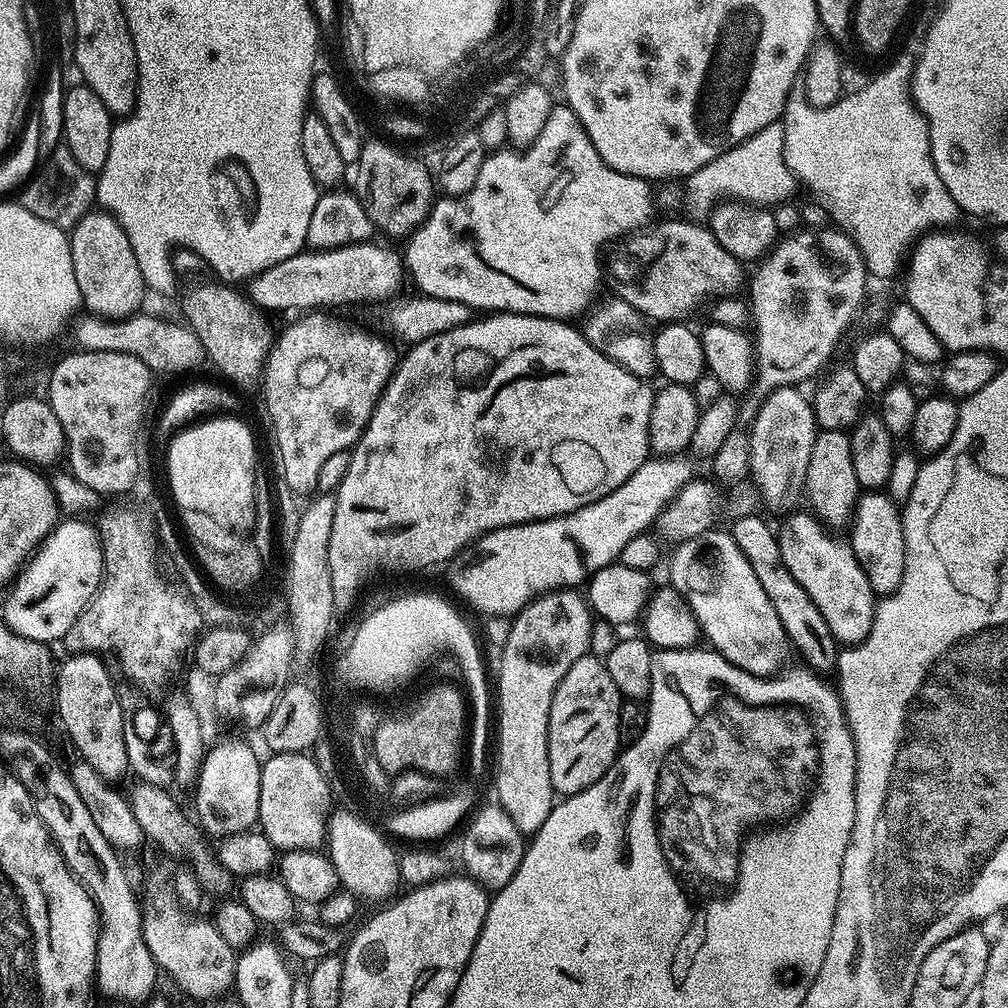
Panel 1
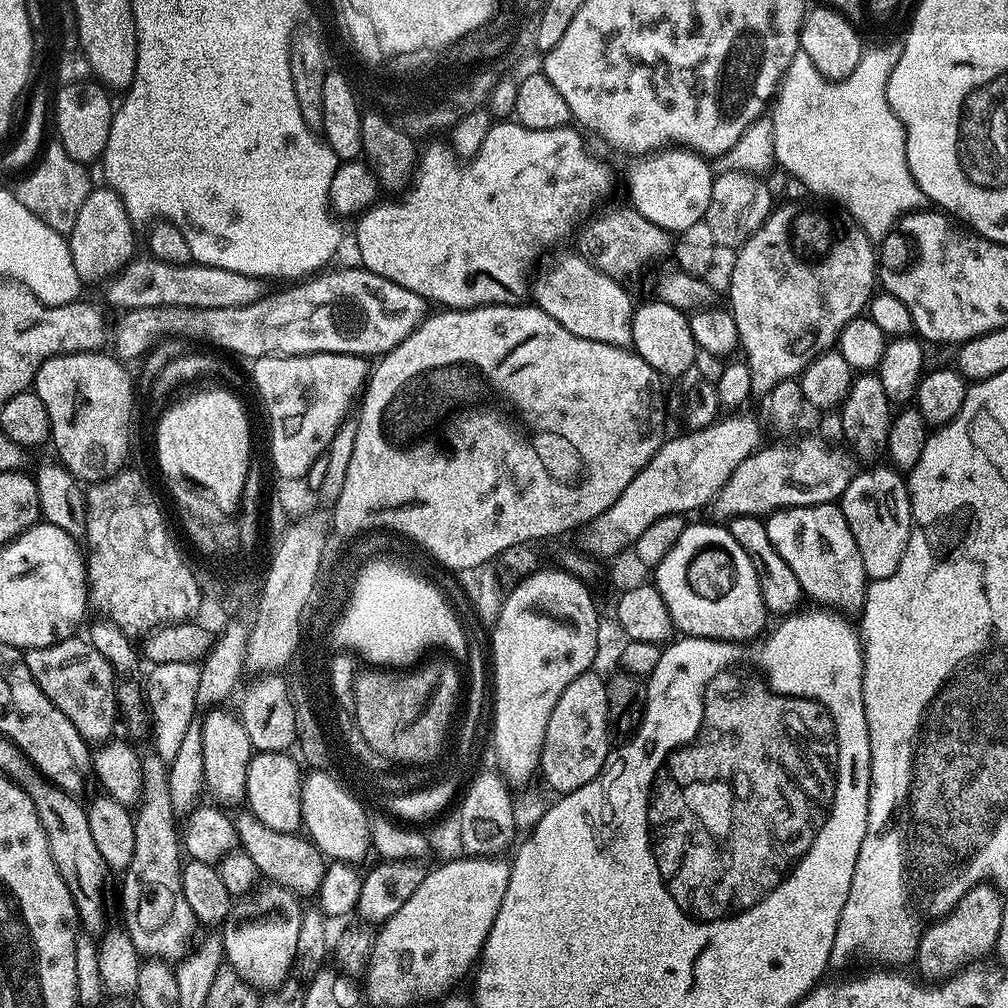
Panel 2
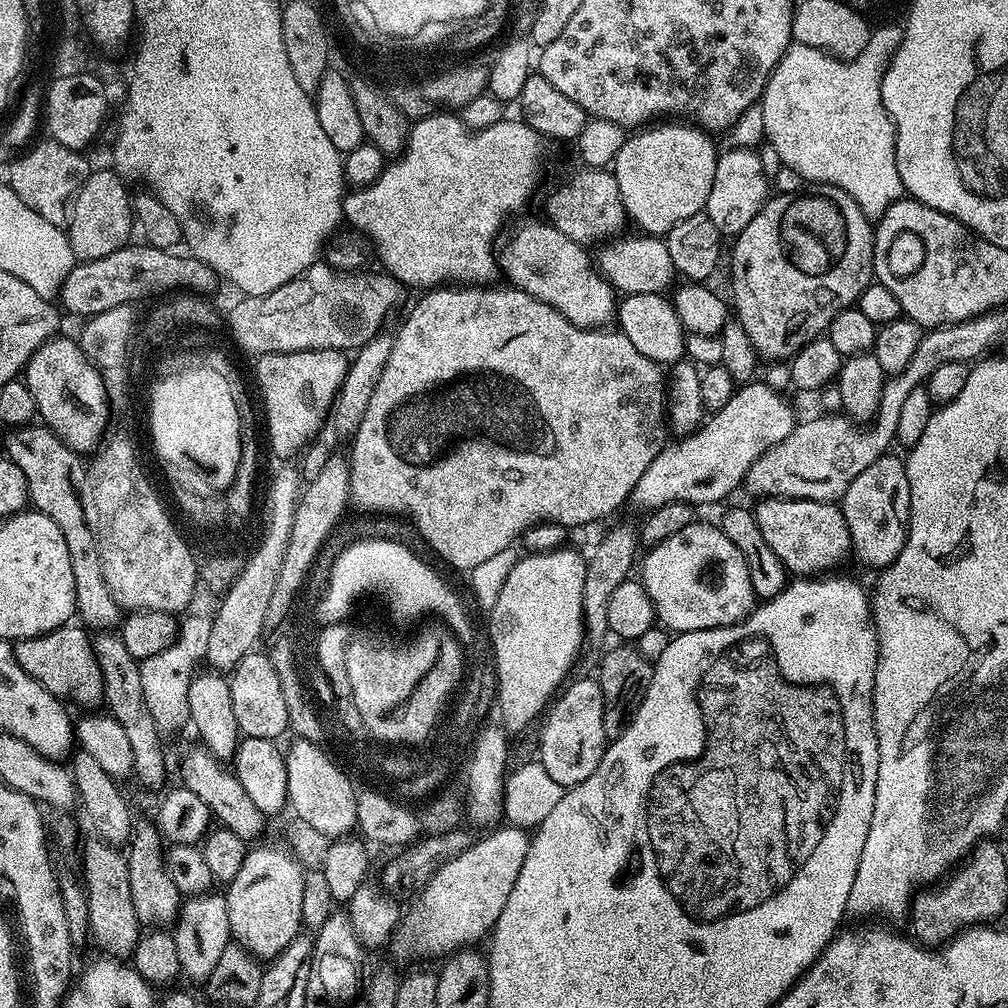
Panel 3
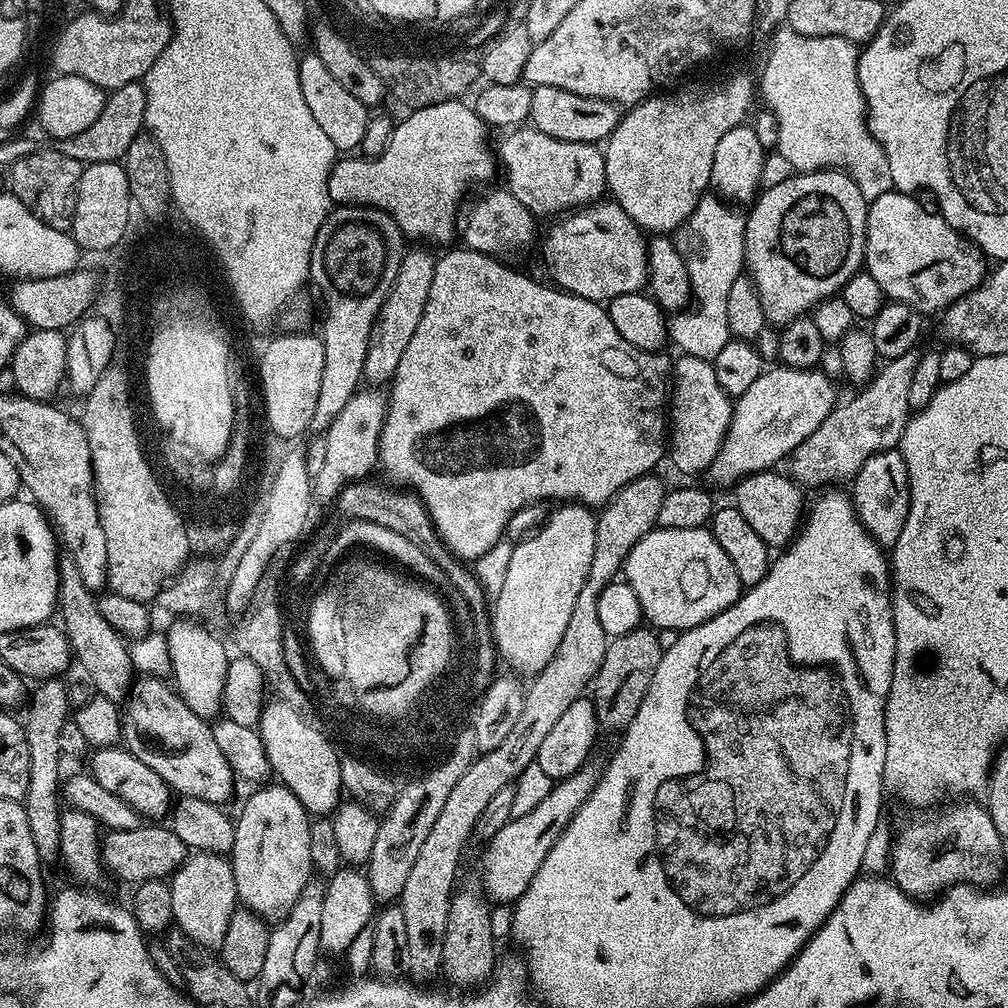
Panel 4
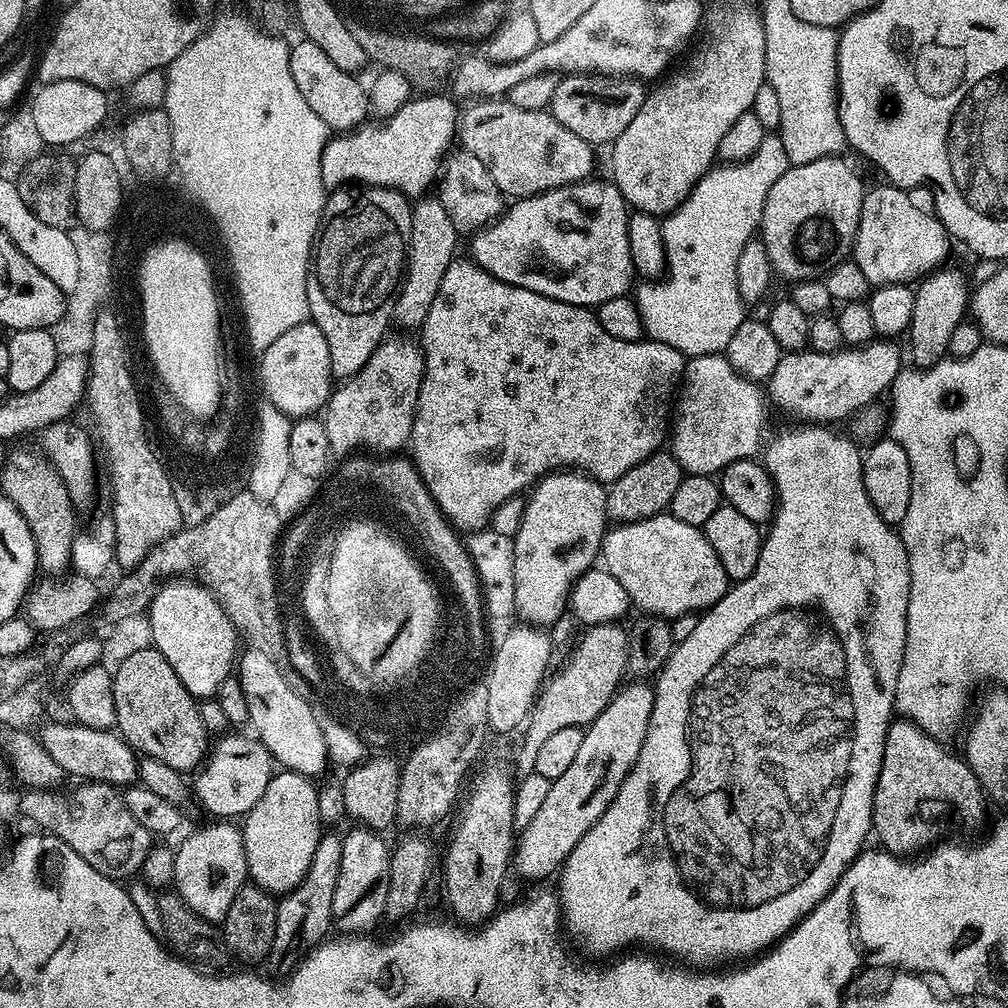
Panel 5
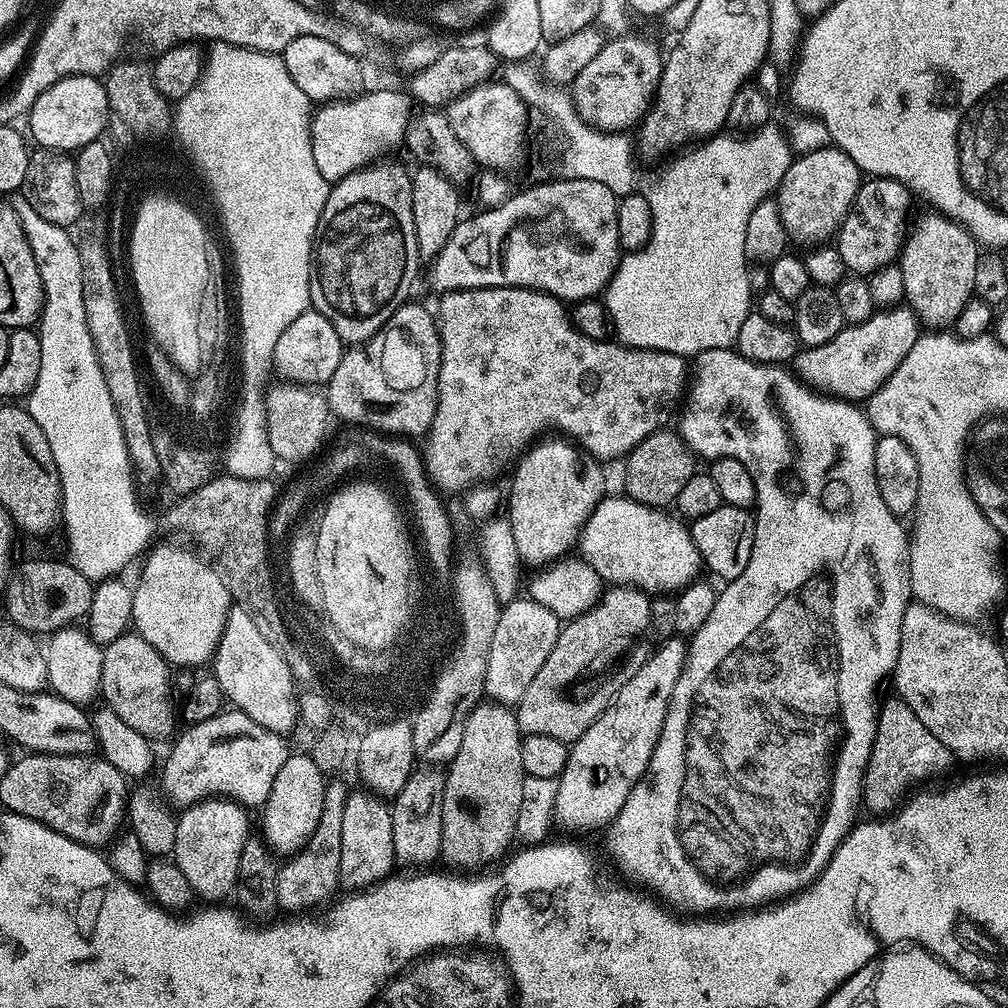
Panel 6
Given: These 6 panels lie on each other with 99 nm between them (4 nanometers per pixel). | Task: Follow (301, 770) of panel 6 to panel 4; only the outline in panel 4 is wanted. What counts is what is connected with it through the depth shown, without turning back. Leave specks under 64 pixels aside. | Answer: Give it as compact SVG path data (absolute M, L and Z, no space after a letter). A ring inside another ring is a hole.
M268 782L260 788L244 805L240 808L240 817L235 817L234 823L236 829L234 830L234 846L230 853L230 859L232 861L232 869L234 870L234 886L236 887L236 899L243 907L250 909L254 914L258 914L266 922L279 922L283 920L286 914L290 914L290 910L294 906L294 902L298 902L298 894L302 894L304 887L313 879L314 869L312 867L310 856L310 836L311 836L311 824L310 813L304 809L302 802L298 802L298 798L294 798L294 794L289 788L285 788L283 784L279 782Z

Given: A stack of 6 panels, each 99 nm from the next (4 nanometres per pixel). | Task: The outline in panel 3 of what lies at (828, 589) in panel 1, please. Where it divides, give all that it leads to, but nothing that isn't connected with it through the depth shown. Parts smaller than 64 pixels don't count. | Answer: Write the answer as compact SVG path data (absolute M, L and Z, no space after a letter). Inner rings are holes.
M764 498L755 505L754 511L758 530L762 530L762 538L766 538L766 546L778 554L789 573L800 578L812 578L817 574L828 574L843 562L852 552L850 530L846 526L846 518L842 514L839 503L826 500L785 500L783 498Z

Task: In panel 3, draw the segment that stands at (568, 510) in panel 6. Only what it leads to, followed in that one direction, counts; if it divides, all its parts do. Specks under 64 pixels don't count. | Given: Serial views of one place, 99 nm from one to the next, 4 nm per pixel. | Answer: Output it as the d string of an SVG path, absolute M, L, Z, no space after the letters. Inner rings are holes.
M570 547L521 555L510 570L506 582L502 582L502 590L498 590L498 598L489 611L486 631L492 639L492 656L496 659L492 660L498 706L500 704L500 712L504 715L503 725L513 733L528 727L540 711L542 714L549 707L550 701L557 695L556 687L567 678L572 663L580 656L580 647L586 644L582 614L582 582L586 582L586 560Z

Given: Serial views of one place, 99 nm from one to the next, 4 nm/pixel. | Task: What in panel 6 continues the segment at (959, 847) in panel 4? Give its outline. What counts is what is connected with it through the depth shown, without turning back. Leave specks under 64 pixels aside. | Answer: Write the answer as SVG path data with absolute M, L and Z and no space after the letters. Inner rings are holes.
M899 698L888 700L885 704L883 701L876 713L874 746L864 771L863 807L869 808L873 817L887 817L905 803L913 789L920 786L915 784L942 775L951 764L954 764L954 757L950 749L930 734L906 701Z

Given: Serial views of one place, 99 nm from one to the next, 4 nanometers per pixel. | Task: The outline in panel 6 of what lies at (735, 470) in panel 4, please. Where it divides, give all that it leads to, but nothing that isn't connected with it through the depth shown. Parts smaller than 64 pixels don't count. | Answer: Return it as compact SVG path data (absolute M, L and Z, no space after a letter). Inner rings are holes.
M896 310L877 311L866 322L845 326L832 341L828 341L824 345L801 347L794 359L795 375L800 383L808 385L814 392L849 402L867 401L868 397L880 389L882 382L886 382L890 378L890 374L894 374L894 370L898 370L898 362L902 355L902 344L900 348L900 340L896 337L899 332L900 316Z

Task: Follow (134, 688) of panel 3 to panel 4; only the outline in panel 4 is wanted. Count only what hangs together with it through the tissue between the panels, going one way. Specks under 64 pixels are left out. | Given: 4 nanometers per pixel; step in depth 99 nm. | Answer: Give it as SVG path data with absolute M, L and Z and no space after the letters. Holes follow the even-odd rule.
M67 554L58 560L60 595L58 597L58 616L61 616L64 633L68 635L68 645L74 653L75 663L80 663L82 671L88 675L90 683L96 687L95 691L107 700L124 702L129 699L134 683L134 669L132 666L133 653L128 650L126 640L116 632L110 622L102 616L96 605L97 597L82 582L74 562Z

